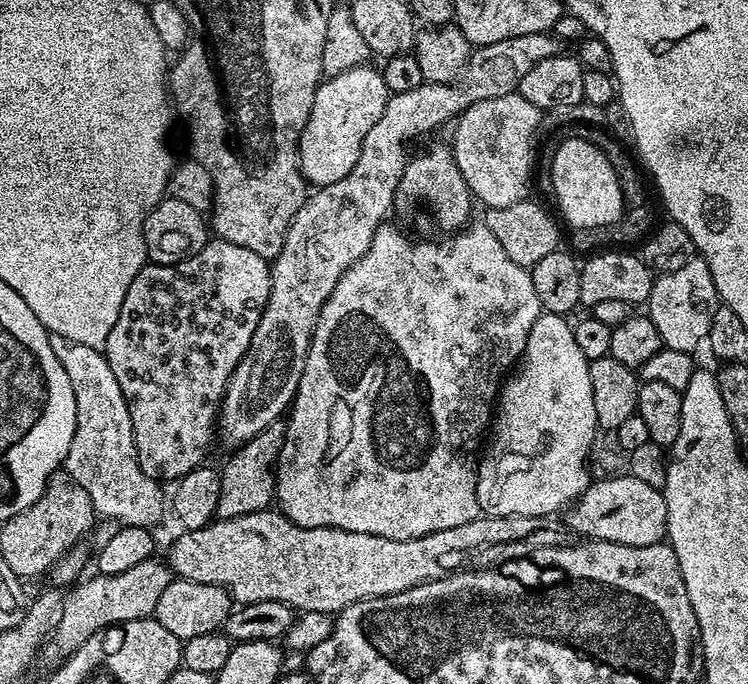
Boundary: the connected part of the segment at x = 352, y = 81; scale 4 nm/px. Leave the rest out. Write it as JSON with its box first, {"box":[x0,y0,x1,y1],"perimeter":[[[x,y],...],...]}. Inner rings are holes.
{"box":[300,66,390,188],"perimeter":[[[361,66],[354,70],[346,70],[337,76],[321,79],[314,94],[314,106],[310,106],[310,118],[300,135],[300,173],[309,185],[325,188],[338,178],[346,178],[350,170],[354,170],[354,162],[358,162],[358,154],[362,150],[362,142],[374,122],[382,118],[382,110],[386,110],[386,102],[390,95],[384,73],[379,67]]]}

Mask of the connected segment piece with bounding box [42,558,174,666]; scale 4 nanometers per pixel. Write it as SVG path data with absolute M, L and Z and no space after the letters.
M153 558L138 562L138 566L122 574L92 574L89 580L81 579L71 589L73 592L69 591L64 597L62 622L58 622L55 632L48 637L42 649L43 659L48 659L52 666L59 665L98 630L109 628L111 624L149 619L156 611L158 598L162 598L162 593L173 578L174 573L167 563L163 559Z

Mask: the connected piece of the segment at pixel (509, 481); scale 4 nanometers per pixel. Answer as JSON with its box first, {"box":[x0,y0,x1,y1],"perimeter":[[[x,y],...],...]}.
{"box":[476,311,597,517],"perimeter":[[[541,311],[534,326],[530,326],[524,355],[520,357],[515,371],[503,381],[494,405],[494,419],[490,424],[492,441],[489,444],[487,441],[476,469],[476,493],[481,513],[485,516],[550,517],[563,513],[588,489],[588,455],[597,431],[594,390],[590,390],[586,354],[582,354],[574,339],[572,324],[563,315]]]}

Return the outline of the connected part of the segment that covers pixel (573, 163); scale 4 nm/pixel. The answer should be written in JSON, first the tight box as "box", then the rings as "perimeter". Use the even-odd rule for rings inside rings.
{"box":[552,135,626,229],"perimeter":[[[578,135],[569,136],[569,140],[557,146],[552,156],[552,192],[560,207],[559,215],[564,215],[573,229],[619,224],[626,205],[614,166],[610,166],[606,154],[602,154],[598,146]]]}

